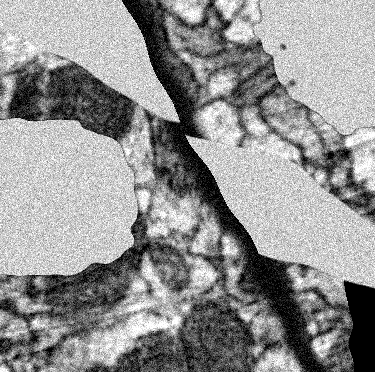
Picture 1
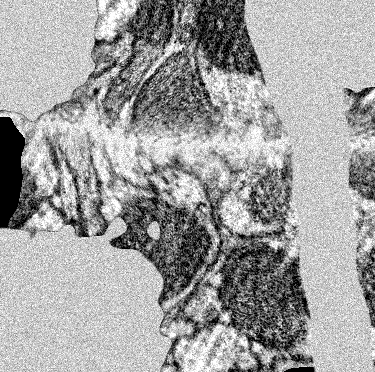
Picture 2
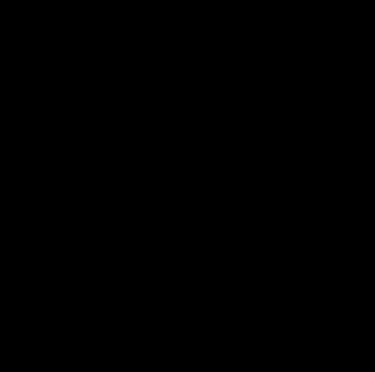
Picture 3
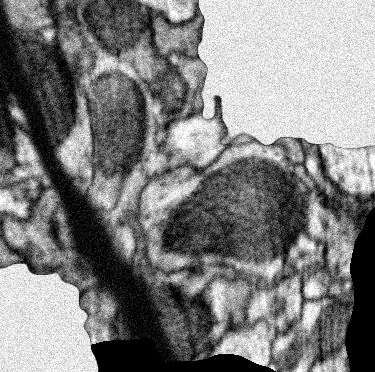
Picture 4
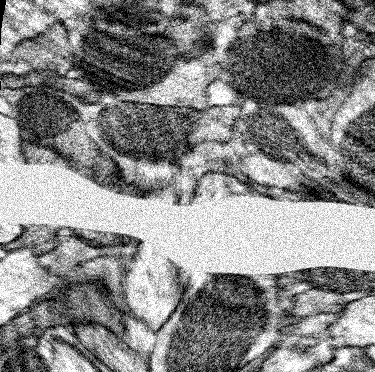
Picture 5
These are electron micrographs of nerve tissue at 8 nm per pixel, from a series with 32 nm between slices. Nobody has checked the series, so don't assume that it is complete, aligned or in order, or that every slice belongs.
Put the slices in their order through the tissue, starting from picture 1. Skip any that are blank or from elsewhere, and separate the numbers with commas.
1, 2, 4, 5

